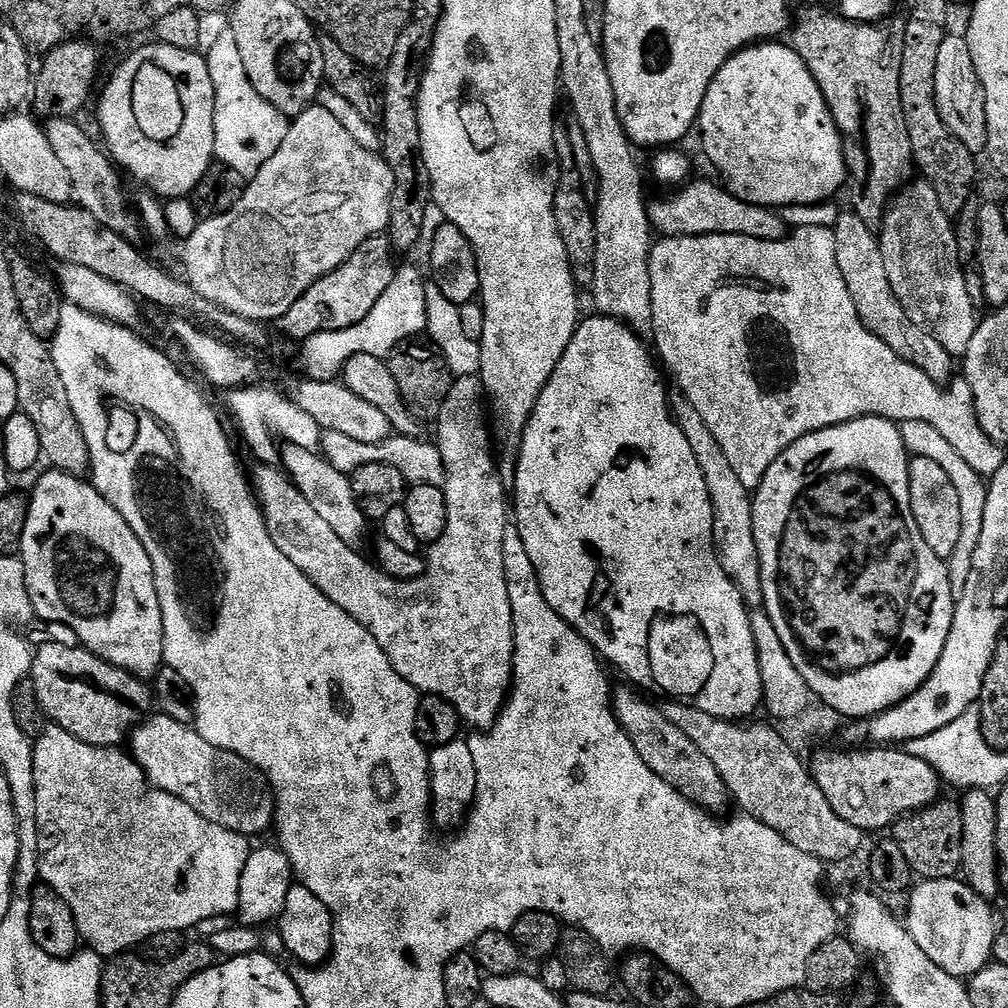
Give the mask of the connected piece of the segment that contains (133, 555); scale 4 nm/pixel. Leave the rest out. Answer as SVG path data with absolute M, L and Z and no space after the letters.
M48 470L48 473L33 486L32 492L30 491L26 530L22 534L18 559L24 563L26 586L30 594L32 611L37 617L40 615L42 619L49 620L52 624L61 624L62 627L69 628L77 636L75 639L89 652L130 674L141 678L152 678L160 671L164 664L162 606L158 602L158 590L155 589L154 567L151 566L150 555L146 554L146 546L142 546L142 542L138 540L138 534L134 534L134 530L130 530L126 518L122 518L122 514L118 514L118 510L114 510L114 506L110 506L110 502L106 502L106 498L102 498L102 494L98 494L98 490L91 482L78 476L72 476L69 472Z

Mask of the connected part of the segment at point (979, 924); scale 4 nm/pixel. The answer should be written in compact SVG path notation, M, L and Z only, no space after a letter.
M963 879L920 880L908 898L907 930L926 953L926 958L942 966L946 974L970 978L992 960L998 931L993 905L982 899Z

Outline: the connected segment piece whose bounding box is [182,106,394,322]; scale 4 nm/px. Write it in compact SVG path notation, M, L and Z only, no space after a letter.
M309 106L302 115L289 123L286 138L282 138L282 146L278 146L278 154L274 154L274 158L270 158L270 162L266 162L266 166L262 166L262 170L258 170L258 174L247 181L240 201L230 210L226 210L226 214L201 219L194 234L190 234L190 238L183 241L185 272L183 275L188 283L194 286L194 290L202 294L202 298L210 298L210 302L218 302L218 306L234 314L242 314L244 318L261 322L279 321L280 317L285 316L290 310L290 306L294 306L294 302L298 302L298 298L302 298L302 294L310 290L314 282L318 282L318 278L338 270L338 266L349 260L354 250L362 246L362 242L366 242L372 236L381 235L387 229L390 218L390 194L393 190L394 174L384 161L383 155L358 146L358 143L350 138L349 131L329 111L319 106Z

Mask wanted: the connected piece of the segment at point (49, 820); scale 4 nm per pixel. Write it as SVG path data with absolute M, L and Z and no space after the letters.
M55 726L45 727L43 734L35 737L32 753L34 754L34 786L36 787L36 805L38 806L38 830L40 831L41 841L47 842L46 846L40 849L40 880L50 885L57 894L66 902L66 906L70 906L70 910L74 914L74 922L80 931L80 939L85 945L89 944L93 948L95 955L100 958L111 958L127 953L135 944L140 944L143 940L148 940L151 936L160 936L163 932L184 932L187 928L192 928L195 924L204 924L207 920L212 920L215 916L228 916L237 911L240 906L240 887L242 886L242 870L246 870L246 862L248 861L248 853L250 851L249 837L238 834L234 830L226 830L226 826L218 826L214 822L210 822L206 818L202 818L202 814L198 814L198 810L194 810L190 806L186 806L186 802L182 802L178 798L174 798L170 794L166 794L162 790L158 790L144 777L144 772L136 765L136 761L132 759L127 751L121 750L119 747L99 748L98 746L90 746L86 742L78 742L78 738L74 738L74 734L66 734L66 730Z

